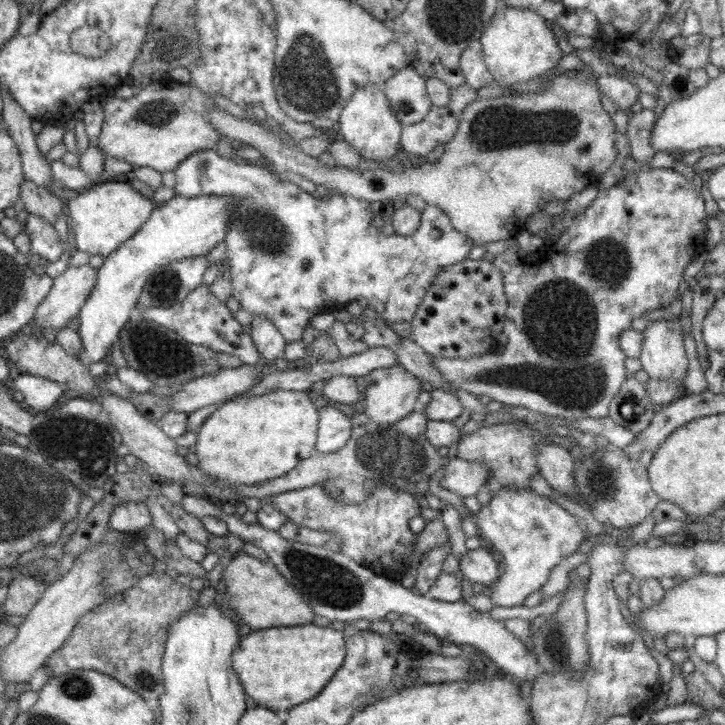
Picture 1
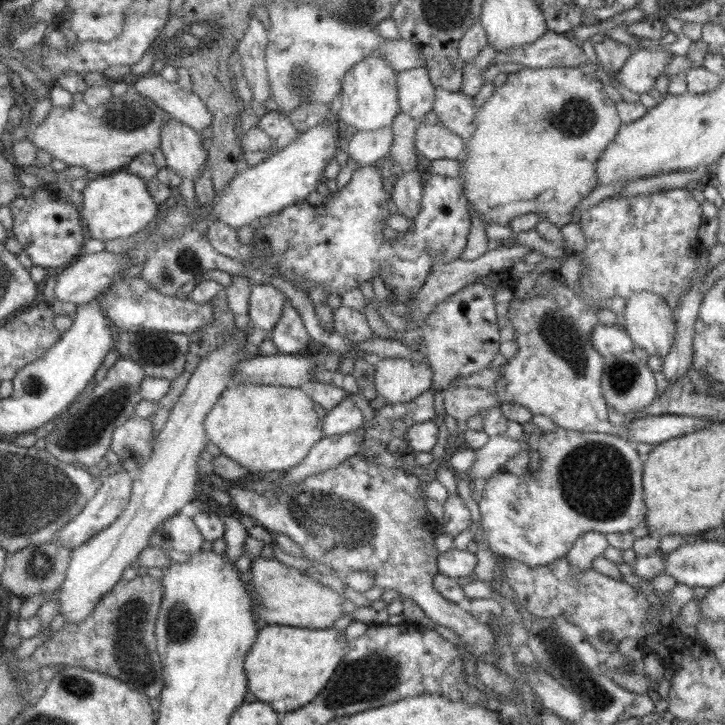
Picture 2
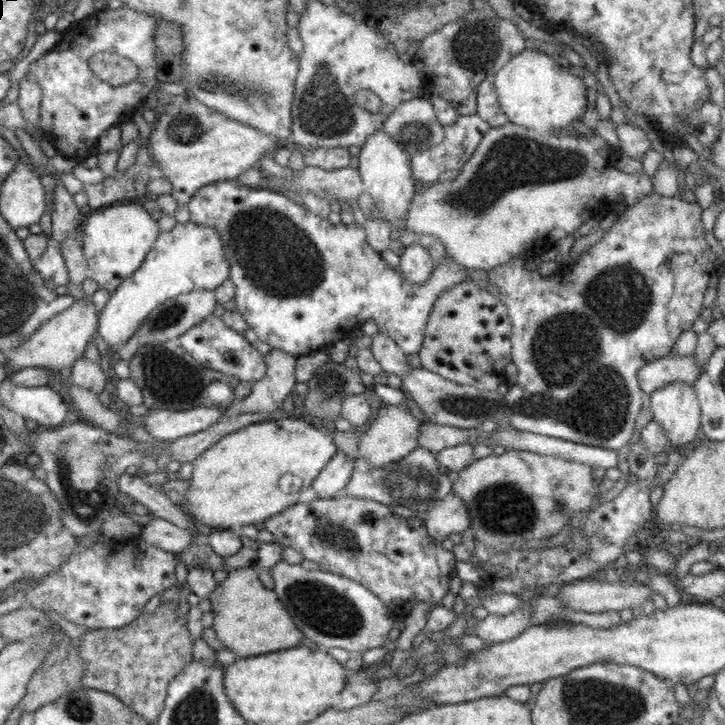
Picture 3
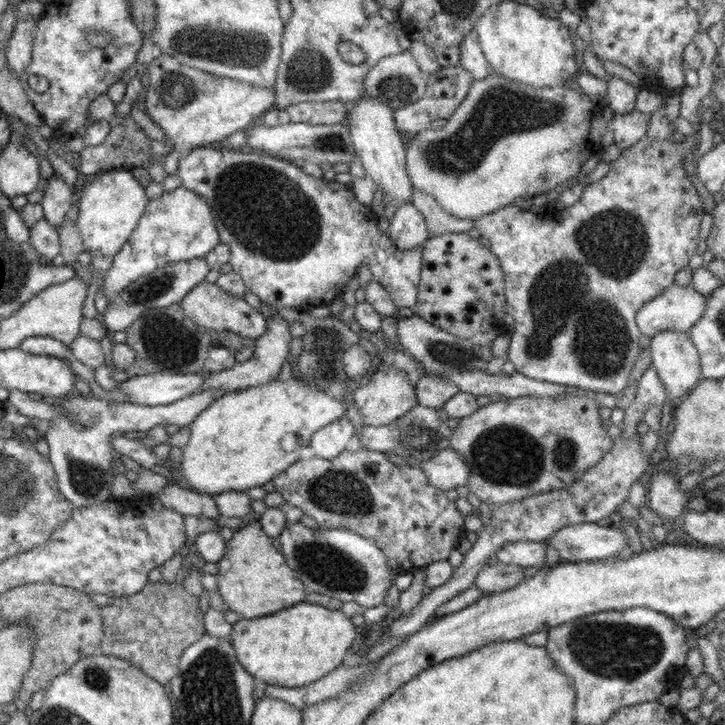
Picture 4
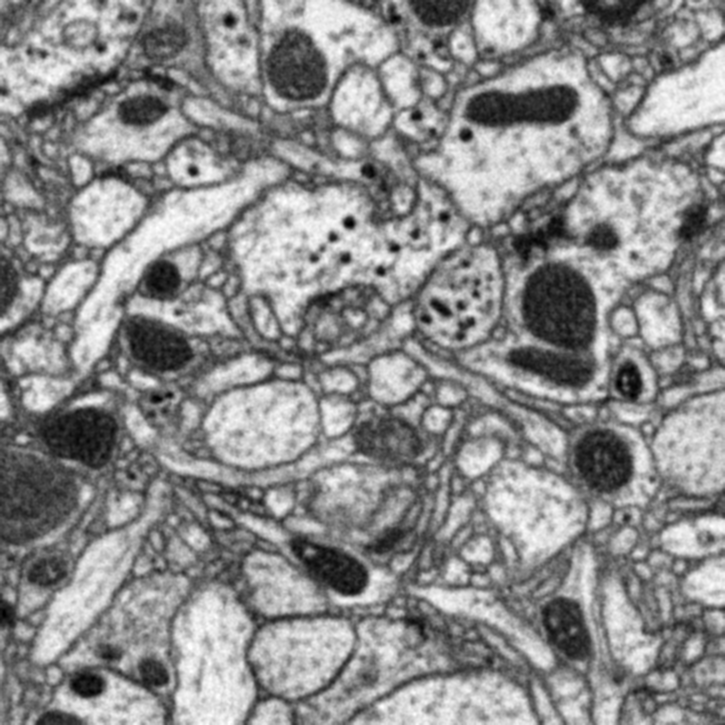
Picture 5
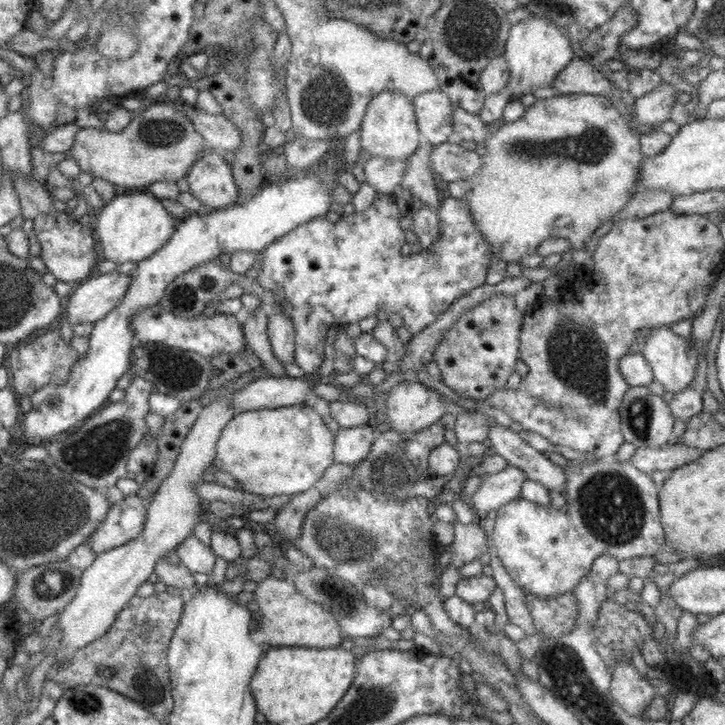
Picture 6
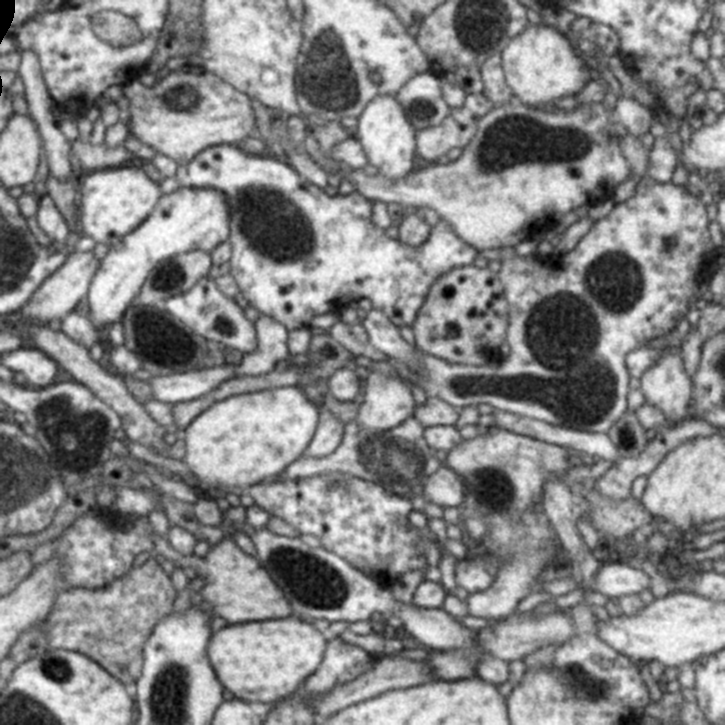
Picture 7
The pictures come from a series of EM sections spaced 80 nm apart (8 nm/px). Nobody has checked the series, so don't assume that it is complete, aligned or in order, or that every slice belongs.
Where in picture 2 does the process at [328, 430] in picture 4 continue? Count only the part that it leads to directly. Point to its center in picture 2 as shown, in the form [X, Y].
[345, 417]

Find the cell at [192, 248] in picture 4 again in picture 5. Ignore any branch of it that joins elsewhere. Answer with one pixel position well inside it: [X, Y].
[178, 218]

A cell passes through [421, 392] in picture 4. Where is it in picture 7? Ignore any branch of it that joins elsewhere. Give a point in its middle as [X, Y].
[433, 413]

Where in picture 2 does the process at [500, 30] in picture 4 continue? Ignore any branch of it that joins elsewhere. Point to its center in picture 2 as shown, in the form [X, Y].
[511, 18]

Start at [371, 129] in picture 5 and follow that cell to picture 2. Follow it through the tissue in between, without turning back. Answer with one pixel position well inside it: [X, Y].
[369, 97]

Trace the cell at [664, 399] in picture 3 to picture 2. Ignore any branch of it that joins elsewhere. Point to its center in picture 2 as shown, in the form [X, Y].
[649, 321]

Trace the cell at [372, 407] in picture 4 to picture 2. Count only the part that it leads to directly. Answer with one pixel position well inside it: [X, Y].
[399, 380]

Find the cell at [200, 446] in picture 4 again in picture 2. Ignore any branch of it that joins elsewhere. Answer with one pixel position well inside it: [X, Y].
[264, 428]

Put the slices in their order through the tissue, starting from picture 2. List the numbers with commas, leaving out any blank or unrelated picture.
2, 6, 5, 1, 7, 3, 4

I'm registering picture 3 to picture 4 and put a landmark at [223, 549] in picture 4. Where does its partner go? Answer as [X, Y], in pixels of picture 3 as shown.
[217, 589]

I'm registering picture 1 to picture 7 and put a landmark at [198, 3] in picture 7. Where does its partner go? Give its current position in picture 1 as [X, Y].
[173, 15]

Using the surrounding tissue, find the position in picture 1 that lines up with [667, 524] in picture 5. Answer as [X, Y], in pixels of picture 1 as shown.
[661, 547]

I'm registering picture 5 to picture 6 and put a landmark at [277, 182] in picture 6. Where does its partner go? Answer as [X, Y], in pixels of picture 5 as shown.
[250, 154]

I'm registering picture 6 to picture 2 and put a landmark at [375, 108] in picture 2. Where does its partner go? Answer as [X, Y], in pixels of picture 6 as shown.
[396, 130]

